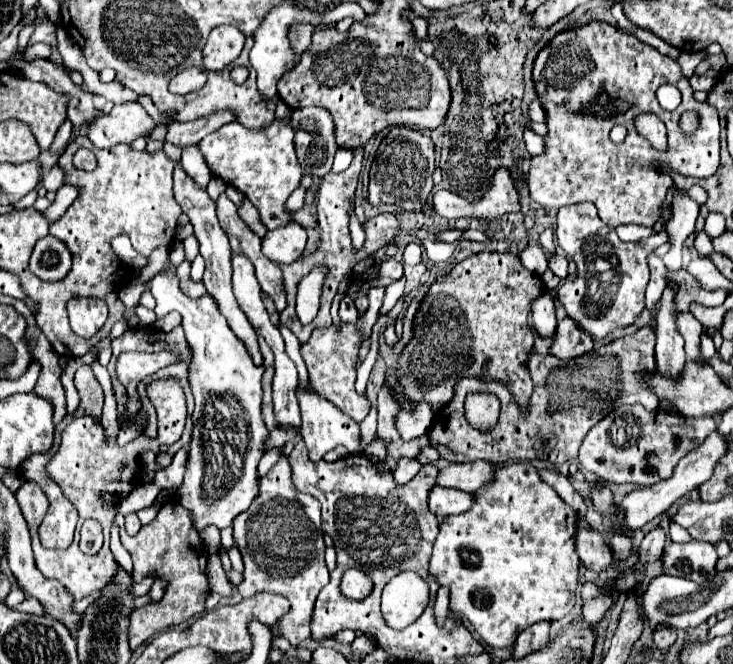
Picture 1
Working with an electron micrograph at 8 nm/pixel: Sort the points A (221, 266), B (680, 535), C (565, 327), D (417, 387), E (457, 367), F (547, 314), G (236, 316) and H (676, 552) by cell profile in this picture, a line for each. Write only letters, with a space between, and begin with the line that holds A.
A G
B
C
D E
F
H

